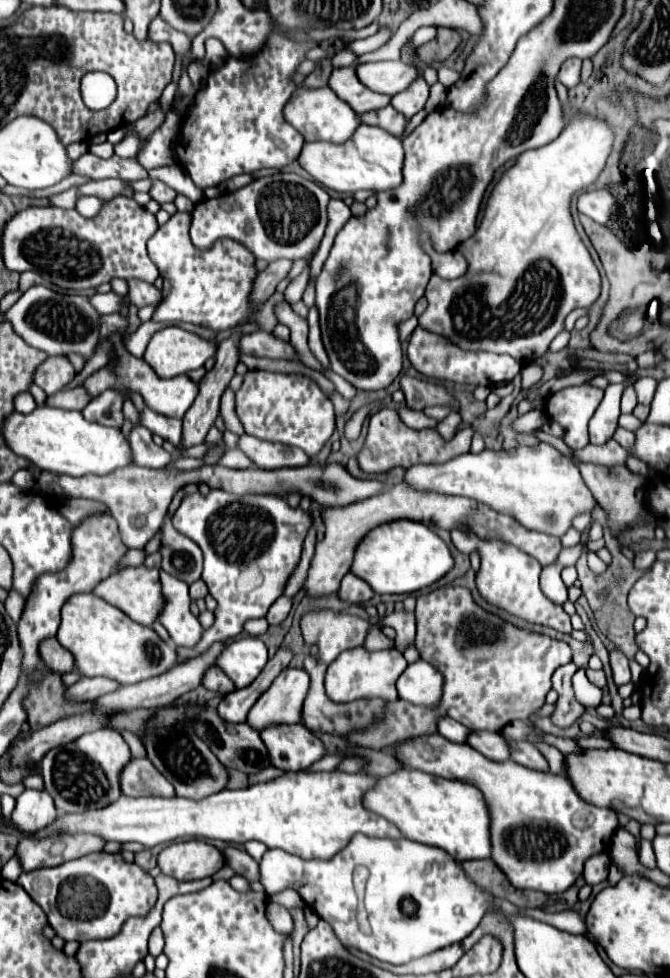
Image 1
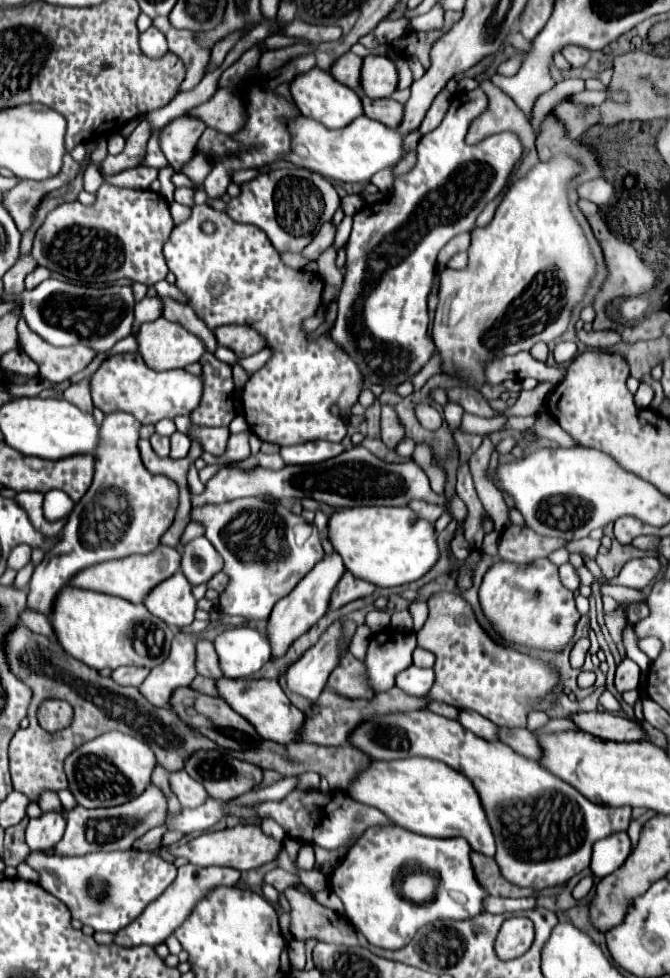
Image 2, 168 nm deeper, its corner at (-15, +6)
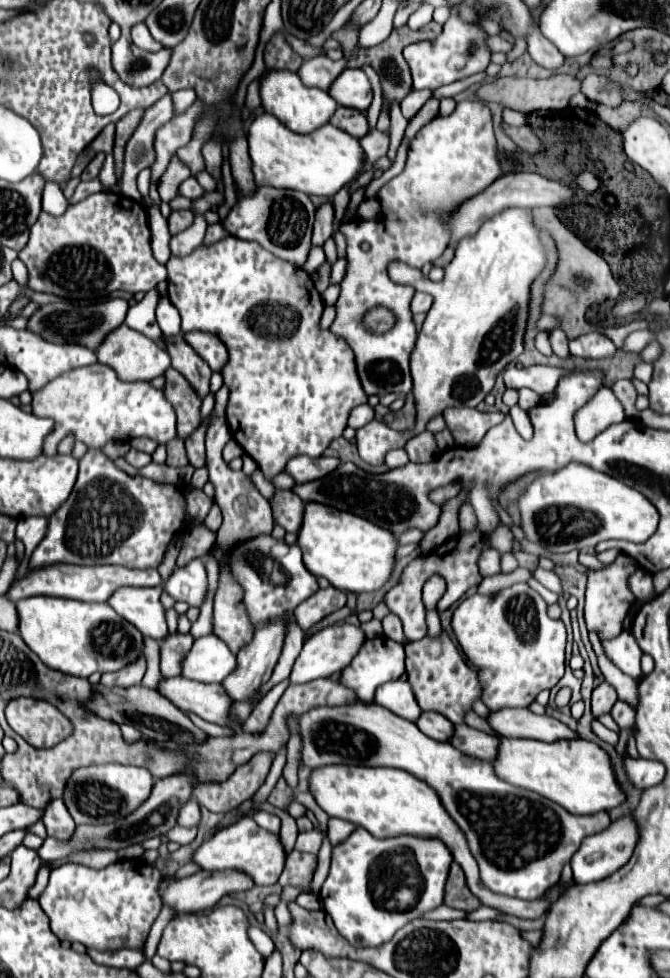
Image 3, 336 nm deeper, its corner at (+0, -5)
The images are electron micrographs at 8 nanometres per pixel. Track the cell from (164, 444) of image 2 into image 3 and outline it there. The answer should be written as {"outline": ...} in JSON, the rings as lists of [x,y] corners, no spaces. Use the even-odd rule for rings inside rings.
{"outline":[[[129,450],[125,454],[125,460],[135,468],[143,468],[151,462],[151,454],[145,454],[145,452],[139,452],[139,450]]]}

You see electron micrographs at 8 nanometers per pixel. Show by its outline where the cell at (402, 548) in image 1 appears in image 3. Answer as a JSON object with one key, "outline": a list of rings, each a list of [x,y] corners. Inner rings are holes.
{"outline":[[[305,502],[297,546],[303,550],[303,564],[311,574],[327,578],[331,586],[339,590],[361,594],[379,590],[389,580],[395,564],[397,538],[389,534],[389,530],[383,530],[351,512],[341,512],[317,502]]]}

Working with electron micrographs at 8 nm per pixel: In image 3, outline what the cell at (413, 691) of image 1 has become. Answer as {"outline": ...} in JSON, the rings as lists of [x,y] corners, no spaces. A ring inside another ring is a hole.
{"outline":[[[393,680],[389,684],[379,686],[375,694],[375,702],[411,722],[415,722],[421,716],[421,708],[407,680]]]}

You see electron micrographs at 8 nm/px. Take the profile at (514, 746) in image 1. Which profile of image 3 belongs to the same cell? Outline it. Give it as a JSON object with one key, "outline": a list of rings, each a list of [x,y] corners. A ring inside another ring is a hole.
{"outline":[[[457,724],[449,744],[453,744],[457,750],[461,750],[467,756],[491,762],[497,756],[499,738],[493,736],[493,734],[475,730],[475,728],[467,726],[467,724]]]}

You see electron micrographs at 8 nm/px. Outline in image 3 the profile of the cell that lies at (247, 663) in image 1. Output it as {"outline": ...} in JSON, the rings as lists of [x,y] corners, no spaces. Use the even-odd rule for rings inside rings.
{"outline":[[[215,634],[201,636],[181,662],[181,676],[197,682],[223,682],[237,666],[231,650]]]}

